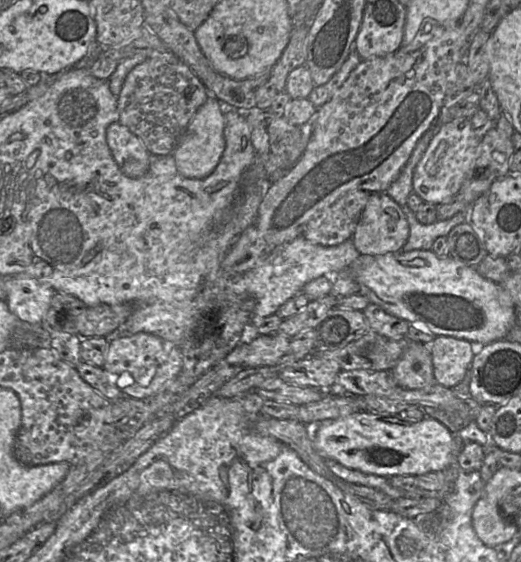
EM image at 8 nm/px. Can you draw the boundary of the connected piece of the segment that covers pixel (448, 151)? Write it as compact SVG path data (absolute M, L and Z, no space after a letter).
M458 118L439 127L415 167L413 192L418 194L423 201L433 204L441 204L454 197L475 164L480 142L480 132L476 131L468 118Z

